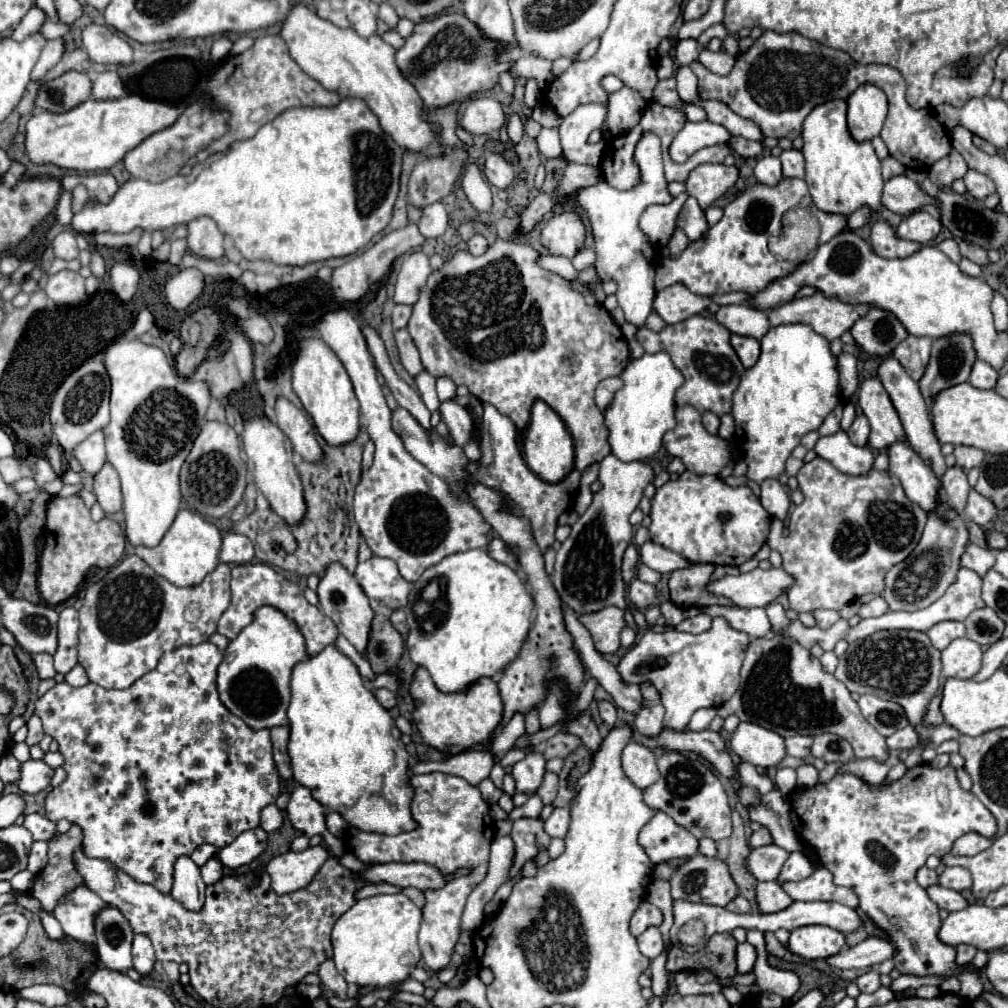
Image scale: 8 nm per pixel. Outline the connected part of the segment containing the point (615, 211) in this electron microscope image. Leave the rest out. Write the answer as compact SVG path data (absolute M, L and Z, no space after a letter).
M652 132L644 134L634 152L634 160L640 168L640 182L636 188L630 190L616 190L604 182L598 182L588 188L580 188L580 192L566 196L564 200L574 204L576 210L582 210L586 218L590 220L590 230L594 236L594 248L596 248L596 270L602 282L608 278L618 284L618 306L624 310L624 316L628 322L642 326L648 314L652 312L652 300L654 300L654 274L659 260L659 250L650 244L648 236L640 230L638 220L642 212L652 204L670 204L672 196L668 192L668 182L664 178L662 168L662 150L660 150L660 138Z

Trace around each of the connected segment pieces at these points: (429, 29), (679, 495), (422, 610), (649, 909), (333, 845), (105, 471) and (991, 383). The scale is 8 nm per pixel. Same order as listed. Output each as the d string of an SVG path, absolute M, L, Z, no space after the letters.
M442 14L434 20L416 24L414 34L406 38L404 48L396 52L396 64L410 84L418 90L424 108L446 106L454 100L464 100L470 92L492 90L498 74L510 68L510 62L496 64L494 54L500 46L480 36L478 28L464 14Z
M686 470L678 480L666 482L656 496L652 498L652 512L650 512L650 538L652 542L682 554L688 562L694 564L720 564L720 566L740 566L750 560L766 542L770 532L772 516L762 508L760 500L752 494L750 488L730 488L718 480L718 476L700 476Z
M486 548L456 552L446 556L436 566L430 566L414 584L406 604L408 636L406 646L412 662L424 666L436 688L442 692L460 692L484 676L496 676L508 666L522 646L530 630L530 614L534 600L520 580L518 572L510 566L496 562Z
M642 900L640 906L636 908L636 912L632 914L630 932L632 932L632 936L640 936L646 928L660 926L660 924L662 924L662 912L654 904Z
M304 786L294 788L294 792L290 796L290 804L286 808L286 814L288 814L290 824L296 830L304 832L308 838L312 838L314 834L324 836L330 852L344 854L344 844L340 840L336 840L324 824L324 806L312 798L308 788L304 788Z
M104 464L102 470L94 476L94 494L106 514L116 514L122 510L120 480L110 464Z
M982 360L974 362L972 374L970 374L970 380L968 380L974 388L984 388L984 390L994 388L996 380L998 380L998 372L990 364L986 364Z

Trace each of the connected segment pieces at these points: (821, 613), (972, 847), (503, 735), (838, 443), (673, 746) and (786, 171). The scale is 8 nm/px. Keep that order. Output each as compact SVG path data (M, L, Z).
M816 610L814 612L814 618L818 620L818 626L820 628L830 628L834 622L840 620L840 614L834 612L834 610Z
M964 834L960 836L954 846L952 846L952 854L954 856L974 856L974 854L980 854L984 852L992 842L980 834Z
M514 714L514 718L502 728L502 732L496 734L494 740L494 762L500 762L500 758L514 748L516 740L524 734L524 716L522 714Z
M842 430L832 436L822 436L814 450L820 458L828 460L834 468L850 476L866 474L874 462L874 452L870 448L854 446Z
M664 728L664 732L658 738L646 738L634 730L634 738L648 748L662 746L666 750L676 750L676 752L696 752L702 758L706 758L724 778L736 776L736 764L732 762L730 752L718 732L712 732L712 730L676 732L676 730Z
M784 150L780 154L782 176L786 178L804 178L804 156L800 150Z

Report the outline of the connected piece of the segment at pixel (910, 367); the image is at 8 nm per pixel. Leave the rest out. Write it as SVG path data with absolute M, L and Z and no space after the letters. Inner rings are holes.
M908 336L904 342L896 346L894 358L904 366L904 370L912 380L920 380L930 360L930 348L932 348L932 338Z

